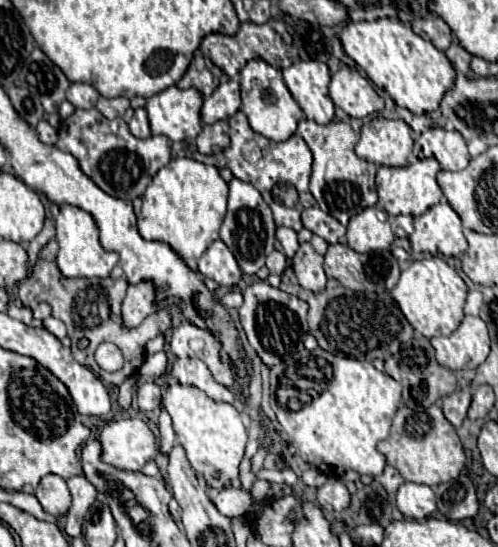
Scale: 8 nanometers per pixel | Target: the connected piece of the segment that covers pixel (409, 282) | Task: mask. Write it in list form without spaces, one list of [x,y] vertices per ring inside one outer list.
[[[430,257],[422,261],[414,261],[406,271],[400,273],[398,283],[390,291],[394,301],[398,303],[400,311],[408,319],[408,323],[414,327],[414,331],[422,333],[424,337],[436,337],[436,335],[448,335],[458,329],[464,313],[464,301],[466,301],[466,283],[456,273],[454,267],[450,267],[440,257]]]

